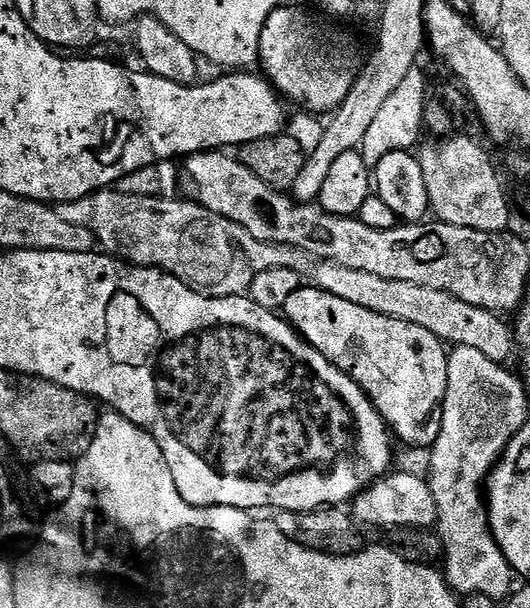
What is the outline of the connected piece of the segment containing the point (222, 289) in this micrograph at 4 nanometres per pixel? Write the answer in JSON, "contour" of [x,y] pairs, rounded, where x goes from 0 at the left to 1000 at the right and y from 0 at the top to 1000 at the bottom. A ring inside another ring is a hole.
{"contour":[[[225,309],[191,311],[187,317],[172,317],[155,327],[123,331],[104,339],[104,347],[125,367],[140,367],[145,373],[162,373],[181,390],[183,405],[194,406],[209,421],[240,429],[245,436],[260,436],[268,442],[304,442],[332,456],[368,482],[391,488],[451,488],[474,477],[479,459],[494,452],[494,446],[509,446],[525,439],[540,439],[564,449],[575,464],[594,474],[611,475],[623,485],[638,485],[638,492],[653,492],[653,498],[675,498],[675,505],[691,505],[691,512],[706,512],[713,518],[728,518],[743,525],[758,525],[766,531],[781,531],[789,538],[804,538],[826,559],[847,569],[877,567],[894,571],[917,584],[917,590],[958,597],[970,587],[970,548],[957,526],[945,525],[921,508],[904,508],[842,479],[826,479],[819,472],[796,472],[789,465],[758,465],[751,459],[721,459],[721,452],[698,452],[698,446],[668,446],[668,439],[645,439],[628,429],[598,429],[577,413],[553,403],[511,403],[494,393],[479,393],[449,367],[426,360],[419,354],[404,354],[389,340],[372,337],[353,327],[321,324],[270,324],[268,321],[238,321]]]}

